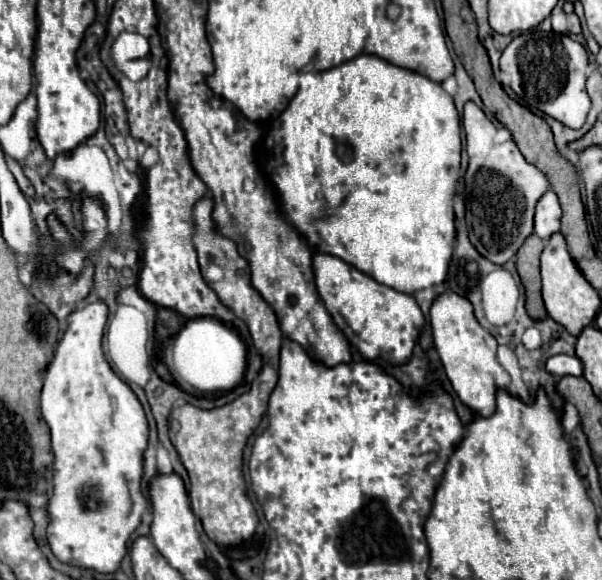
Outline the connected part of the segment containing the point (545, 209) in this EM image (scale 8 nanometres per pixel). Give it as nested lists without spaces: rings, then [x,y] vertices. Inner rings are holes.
[[[546,191],[538,205],[536,205],[536,217],[534,217],[534,233],[542,239],[550,239],[556,231],[560,231],[560,203],[554,191]]]

